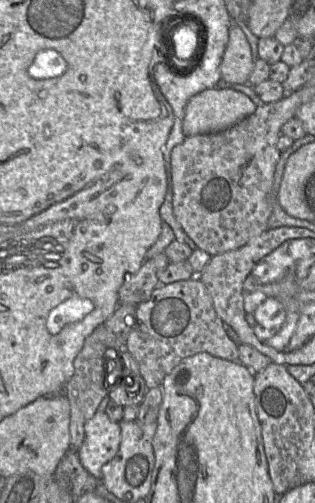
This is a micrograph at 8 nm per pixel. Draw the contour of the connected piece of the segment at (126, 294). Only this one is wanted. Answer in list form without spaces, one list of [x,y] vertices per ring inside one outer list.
[[[164,252],[146,259],[136,274],[130,275],[121,286],[119,304],[139,305],[149,299],[152,291],[160,285],[160,277],[169,261]]]

